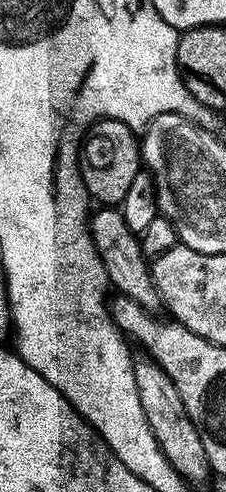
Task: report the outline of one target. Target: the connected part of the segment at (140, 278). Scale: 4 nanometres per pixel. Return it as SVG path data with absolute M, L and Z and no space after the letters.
M102 206L99 212L89 217L90 237L96 246L96 254L100 254L100 262L104 262L107 281L118 287L121 295L132 298L140 307L148 312L157 313L163 307L160 294L154 285L154 279L150 273L148 258L142 253L142 241L139 233L133 232L124 222L124 214L121 207Z

